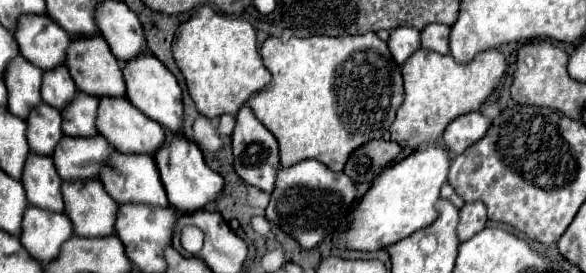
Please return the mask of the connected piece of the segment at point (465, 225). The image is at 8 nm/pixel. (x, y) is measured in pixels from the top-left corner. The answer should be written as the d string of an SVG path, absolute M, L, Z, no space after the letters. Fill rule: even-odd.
M472 202L472 204L464 204L464 208L460 210L460 224L458 224L458 238L470 240L472 236L476 236L478 232L482 232L486 228L488 216L486 216L486 206L484 202Z

